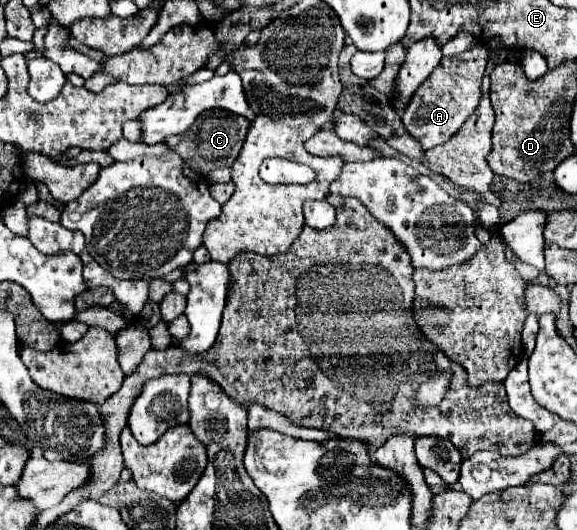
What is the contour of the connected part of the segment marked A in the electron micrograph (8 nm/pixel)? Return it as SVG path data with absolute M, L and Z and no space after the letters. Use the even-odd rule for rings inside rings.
M482 44L458 56L446 56L432 70L432 74L420 84L420 88L412 94L412 100L404 108L402 116L404 116L404 126L412 136L420 140L422 148L428 150L438 144L444 144L476 110L480 102L480 82L482 82L486 64L488 64L488 52Z

